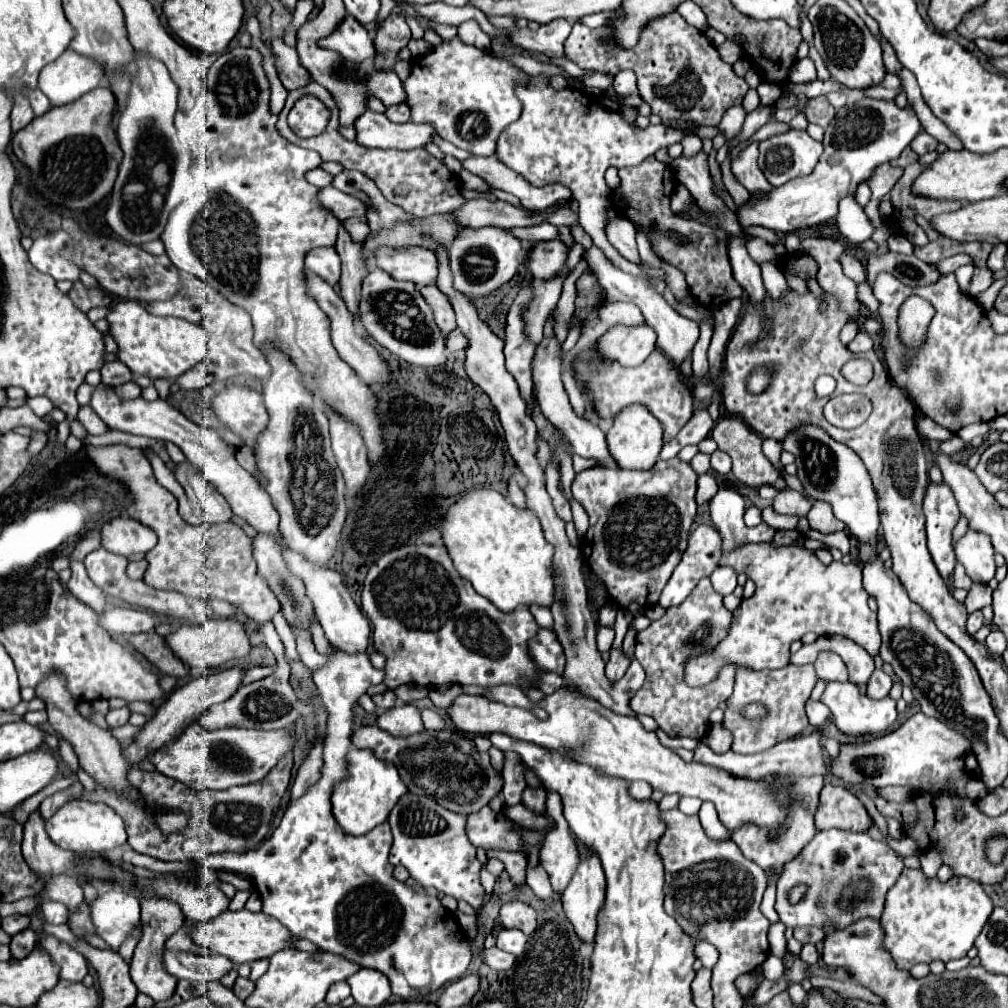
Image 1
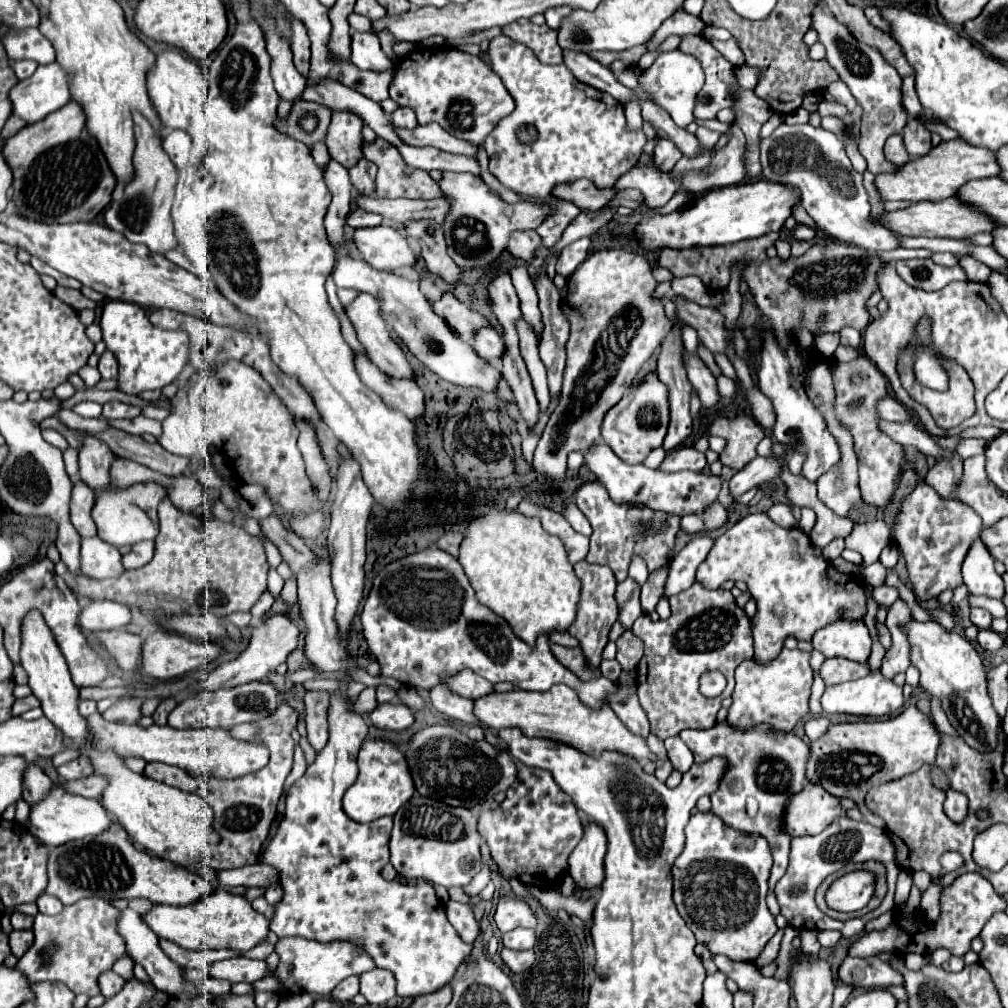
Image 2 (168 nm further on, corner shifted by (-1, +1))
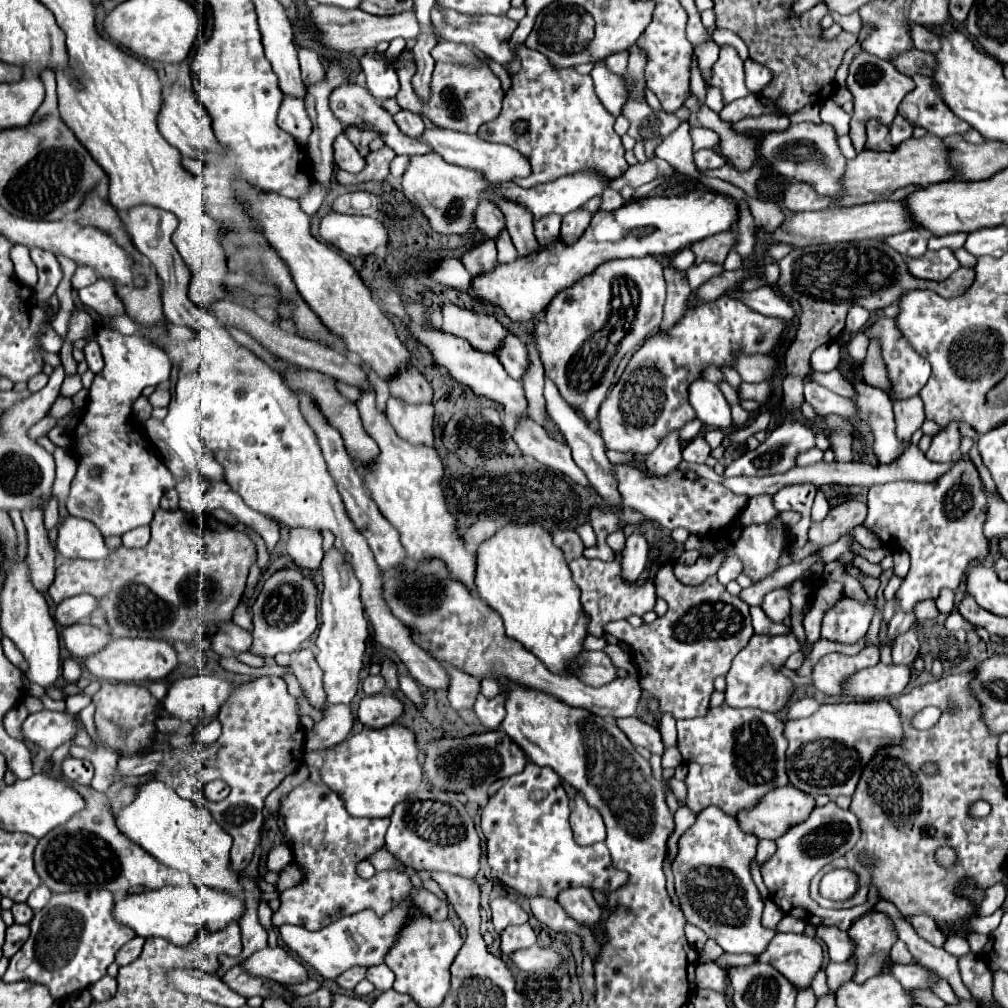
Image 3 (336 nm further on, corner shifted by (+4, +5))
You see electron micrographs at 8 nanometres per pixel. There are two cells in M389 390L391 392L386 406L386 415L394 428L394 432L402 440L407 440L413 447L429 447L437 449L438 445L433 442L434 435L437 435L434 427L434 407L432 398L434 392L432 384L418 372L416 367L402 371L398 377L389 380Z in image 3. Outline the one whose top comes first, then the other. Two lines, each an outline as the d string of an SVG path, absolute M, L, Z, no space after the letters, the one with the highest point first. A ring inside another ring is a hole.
M416 367L402 371L398 377L389 380L388 385L393 399L403 400L412 405L432 405L432 384Z
M390 397L386 403L386 415L394 432L413 447L437 449L433 442L437 435L434 427L434 407L432 405L412 405Z

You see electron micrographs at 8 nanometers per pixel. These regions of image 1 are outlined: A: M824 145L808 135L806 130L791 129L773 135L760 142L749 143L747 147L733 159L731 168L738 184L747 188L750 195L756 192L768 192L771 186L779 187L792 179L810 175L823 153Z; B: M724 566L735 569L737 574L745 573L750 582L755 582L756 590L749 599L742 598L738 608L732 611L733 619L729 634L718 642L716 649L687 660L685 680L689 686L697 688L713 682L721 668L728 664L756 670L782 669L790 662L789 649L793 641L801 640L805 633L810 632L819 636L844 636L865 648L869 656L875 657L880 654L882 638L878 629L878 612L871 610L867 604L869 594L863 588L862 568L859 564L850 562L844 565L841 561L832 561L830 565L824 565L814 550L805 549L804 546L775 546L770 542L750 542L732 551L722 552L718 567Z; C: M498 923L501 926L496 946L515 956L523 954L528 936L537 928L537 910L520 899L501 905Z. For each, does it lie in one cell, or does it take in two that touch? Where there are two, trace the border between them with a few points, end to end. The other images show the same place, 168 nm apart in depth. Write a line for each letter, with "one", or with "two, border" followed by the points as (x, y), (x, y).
A: two, border (759, 142), (757, 147), (757, 163), (766, 180), (771, 185)
B: one
C: two, border (501, 928), (519, 928), (528, 935)

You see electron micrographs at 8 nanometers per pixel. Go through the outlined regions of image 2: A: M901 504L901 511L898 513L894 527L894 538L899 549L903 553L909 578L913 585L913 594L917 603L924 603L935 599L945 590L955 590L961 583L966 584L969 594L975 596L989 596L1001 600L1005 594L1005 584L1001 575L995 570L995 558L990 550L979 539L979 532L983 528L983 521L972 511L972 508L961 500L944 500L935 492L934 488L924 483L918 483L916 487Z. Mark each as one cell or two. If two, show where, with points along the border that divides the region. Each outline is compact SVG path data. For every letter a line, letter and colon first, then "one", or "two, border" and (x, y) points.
A: two, border (978, 539), (976, 538), (970, 544), (960, 566), (963, 582)

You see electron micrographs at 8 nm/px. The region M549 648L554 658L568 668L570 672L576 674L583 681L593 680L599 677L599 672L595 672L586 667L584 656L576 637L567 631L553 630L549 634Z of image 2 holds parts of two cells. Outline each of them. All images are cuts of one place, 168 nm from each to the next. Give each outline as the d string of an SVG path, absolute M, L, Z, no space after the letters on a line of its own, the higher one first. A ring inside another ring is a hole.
M557 629L550 632L549 643L561 644L567 647L579 647L576 637L570 635L567 631L558 631Z
M549 643L549 648L551 654L554 655L554 658L560 664L563 664L565 668L568 668L570 672L576 674L583 681L593 680L593 677L599 677L599 672L586 667L581 648L562 646L556 643Z

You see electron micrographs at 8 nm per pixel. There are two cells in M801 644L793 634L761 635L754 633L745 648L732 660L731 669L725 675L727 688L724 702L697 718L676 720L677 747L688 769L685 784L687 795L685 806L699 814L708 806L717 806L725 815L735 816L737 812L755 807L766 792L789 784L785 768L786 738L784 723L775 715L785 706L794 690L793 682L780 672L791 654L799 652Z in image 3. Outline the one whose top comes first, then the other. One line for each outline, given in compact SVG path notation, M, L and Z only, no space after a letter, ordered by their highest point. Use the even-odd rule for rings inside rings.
M754 633L745 648L732 660L731 669L725 675L727 688L724 691L724 701L732 708L759 708L776 714L789 705L788 699L794 690L793 682L780 672L791 654L799 652L801 644L793 634L787 635L761 635Z
M724 701L697 718L676 720L677 747L688 769L685 784L687 795L685 806L699 814L708 806L717 806L725 815L735 816L737 812L755 807L766 792L789 784L785 768L786 738L784 723L771 712L759 708L732 708Z

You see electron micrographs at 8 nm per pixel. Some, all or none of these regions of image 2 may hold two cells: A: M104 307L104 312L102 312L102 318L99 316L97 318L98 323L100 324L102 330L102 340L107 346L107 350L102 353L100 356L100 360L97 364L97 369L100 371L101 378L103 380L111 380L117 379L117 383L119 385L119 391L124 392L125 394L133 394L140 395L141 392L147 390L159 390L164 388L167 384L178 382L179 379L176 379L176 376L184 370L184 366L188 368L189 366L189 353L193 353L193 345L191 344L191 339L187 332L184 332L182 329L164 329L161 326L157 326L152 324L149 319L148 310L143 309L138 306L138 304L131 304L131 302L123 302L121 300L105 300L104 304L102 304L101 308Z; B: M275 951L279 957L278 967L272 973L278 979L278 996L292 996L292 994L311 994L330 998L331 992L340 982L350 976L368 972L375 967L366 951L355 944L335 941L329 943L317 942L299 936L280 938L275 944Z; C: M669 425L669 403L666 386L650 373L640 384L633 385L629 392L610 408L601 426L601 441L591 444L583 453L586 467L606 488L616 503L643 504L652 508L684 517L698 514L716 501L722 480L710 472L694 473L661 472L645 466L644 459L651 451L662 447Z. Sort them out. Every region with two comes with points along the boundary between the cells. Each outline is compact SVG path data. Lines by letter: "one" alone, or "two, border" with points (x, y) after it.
A: two, border (107, 348), (116, 360), (118, 366), (117, 378)
B: one
C: two, border (601, 440), (619, 459), (631, 464), (642, 463)

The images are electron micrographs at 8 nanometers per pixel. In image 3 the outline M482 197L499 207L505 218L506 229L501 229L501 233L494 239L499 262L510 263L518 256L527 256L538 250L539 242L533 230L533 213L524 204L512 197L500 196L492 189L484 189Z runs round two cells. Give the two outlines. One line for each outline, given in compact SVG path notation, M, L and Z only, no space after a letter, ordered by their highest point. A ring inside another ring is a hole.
M484 189L482 197L493 202L501 210L505 218L506 230L509 231L518 256L527 256L528 253L538 250L539 242L535 238L533 230L533 213L524 204L520 204L520 201L516 201L512 197L500 196L492 189Z
M501 229L501 233L497 235L494 242L497 249L497 259L499 262L510 263L518 258L517 249L514 247L508 230Z

